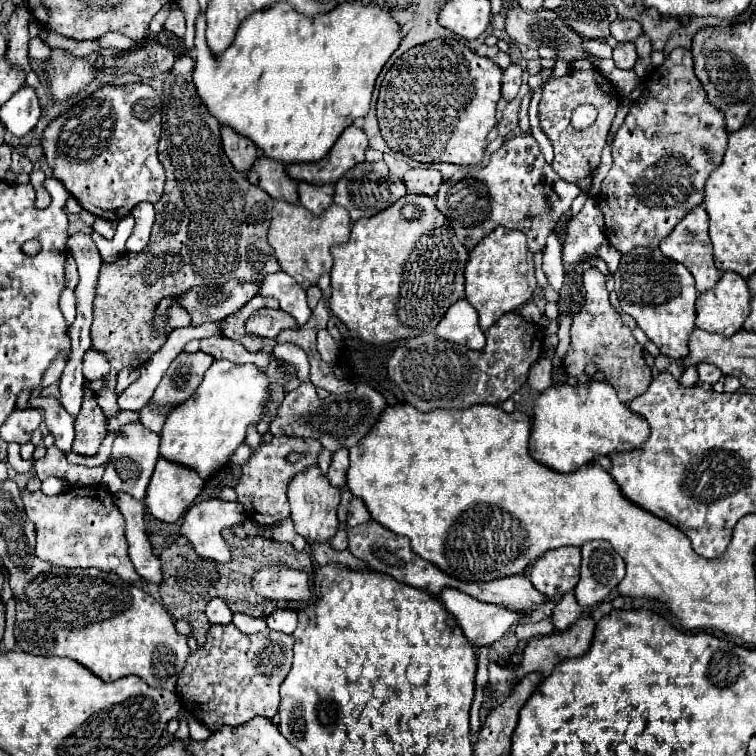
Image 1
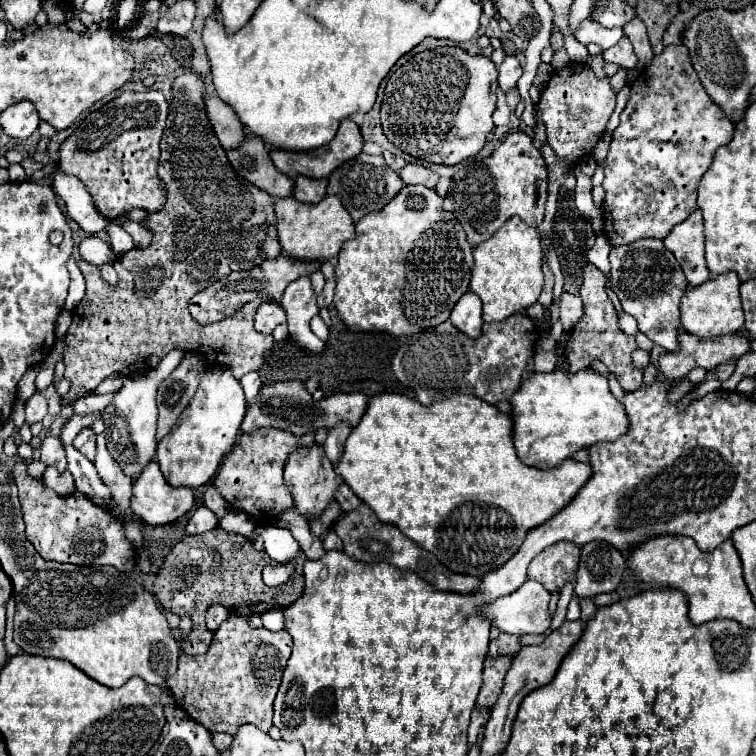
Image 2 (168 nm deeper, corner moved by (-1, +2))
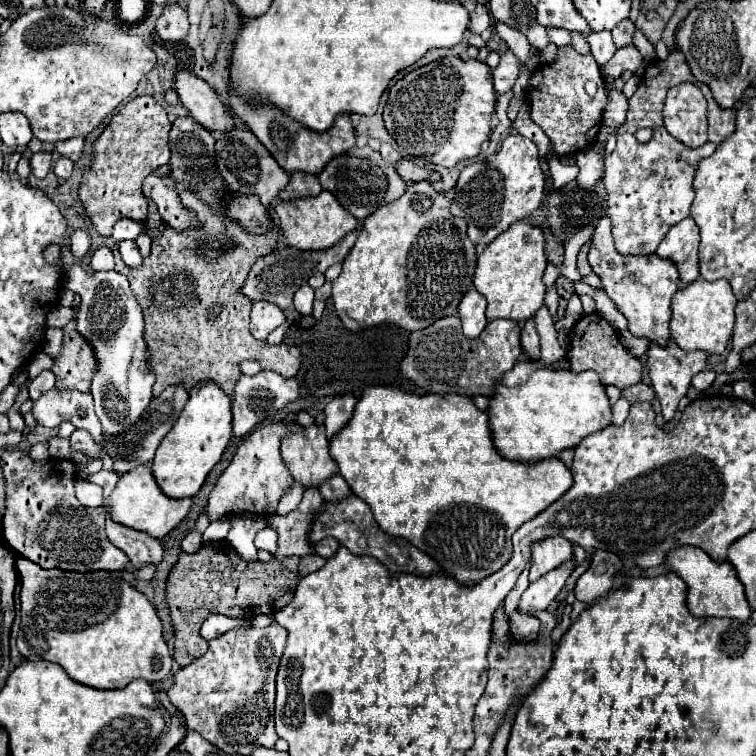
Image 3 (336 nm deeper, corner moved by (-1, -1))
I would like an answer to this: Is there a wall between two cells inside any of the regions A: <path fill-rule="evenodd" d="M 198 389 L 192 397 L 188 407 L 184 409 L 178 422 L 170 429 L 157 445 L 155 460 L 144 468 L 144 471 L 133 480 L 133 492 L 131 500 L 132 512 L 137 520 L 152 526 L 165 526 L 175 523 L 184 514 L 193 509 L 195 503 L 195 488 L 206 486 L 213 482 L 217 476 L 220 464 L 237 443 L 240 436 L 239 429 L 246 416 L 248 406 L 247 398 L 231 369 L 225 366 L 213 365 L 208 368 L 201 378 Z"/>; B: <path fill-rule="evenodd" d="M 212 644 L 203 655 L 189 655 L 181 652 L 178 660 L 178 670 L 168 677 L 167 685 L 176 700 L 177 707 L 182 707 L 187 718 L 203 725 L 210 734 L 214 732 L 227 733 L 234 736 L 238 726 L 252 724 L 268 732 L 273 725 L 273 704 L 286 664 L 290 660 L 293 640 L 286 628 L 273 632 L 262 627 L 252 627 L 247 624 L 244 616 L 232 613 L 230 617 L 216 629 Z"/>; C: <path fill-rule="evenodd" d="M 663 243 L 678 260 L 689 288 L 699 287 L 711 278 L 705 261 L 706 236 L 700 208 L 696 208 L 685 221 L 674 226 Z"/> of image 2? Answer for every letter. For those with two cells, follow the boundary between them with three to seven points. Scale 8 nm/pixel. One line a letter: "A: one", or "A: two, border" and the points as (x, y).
A: two, border (156, 459), (163, 476), (172, 485), (184, 485), (194, 488)
B: one
C: one

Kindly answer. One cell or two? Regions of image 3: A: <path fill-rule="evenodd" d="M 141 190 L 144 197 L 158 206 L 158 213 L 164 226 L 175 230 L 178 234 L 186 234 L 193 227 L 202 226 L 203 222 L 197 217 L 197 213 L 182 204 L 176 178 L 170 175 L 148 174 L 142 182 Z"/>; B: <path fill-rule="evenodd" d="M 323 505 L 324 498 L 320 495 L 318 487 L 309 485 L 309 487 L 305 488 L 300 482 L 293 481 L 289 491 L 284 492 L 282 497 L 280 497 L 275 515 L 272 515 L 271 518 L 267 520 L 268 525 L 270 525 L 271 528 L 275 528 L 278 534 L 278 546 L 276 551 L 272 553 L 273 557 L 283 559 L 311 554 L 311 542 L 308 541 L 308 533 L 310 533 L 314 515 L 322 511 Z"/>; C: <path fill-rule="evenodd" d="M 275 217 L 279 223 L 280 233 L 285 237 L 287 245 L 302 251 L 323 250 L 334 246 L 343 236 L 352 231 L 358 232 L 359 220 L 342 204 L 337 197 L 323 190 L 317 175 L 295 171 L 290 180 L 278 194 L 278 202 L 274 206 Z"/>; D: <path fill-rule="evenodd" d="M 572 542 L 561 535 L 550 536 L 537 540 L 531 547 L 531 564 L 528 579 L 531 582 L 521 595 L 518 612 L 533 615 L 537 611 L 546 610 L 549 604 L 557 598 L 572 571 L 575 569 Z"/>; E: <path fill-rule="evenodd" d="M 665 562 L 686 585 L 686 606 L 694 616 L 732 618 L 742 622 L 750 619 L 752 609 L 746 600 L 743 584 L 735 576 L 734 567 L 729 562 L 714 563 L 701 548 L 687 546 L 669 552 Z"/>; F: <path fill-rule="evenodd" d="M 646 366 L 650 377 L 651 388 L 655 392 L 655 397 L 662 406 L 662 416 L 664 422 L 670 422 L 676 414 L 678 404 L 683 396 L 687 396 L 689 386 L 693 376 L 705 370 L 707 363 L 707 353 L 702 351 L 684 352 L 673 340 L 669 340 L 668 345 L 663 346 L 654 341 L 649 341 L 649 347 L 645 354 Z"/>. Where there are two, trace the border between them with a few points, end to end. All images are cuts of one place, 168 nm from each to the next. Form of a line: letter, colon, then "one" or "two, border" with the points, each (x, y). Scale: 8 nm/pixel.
A: one
B: two, border (306, 488), (299, 503), (292, 511), (283, 515), (275, 515)
C: two, border (322, 190), (316, 195), (278, 201)
D: two, border (572, 558), (559, 563), (531, 582)
E: one
F: one

